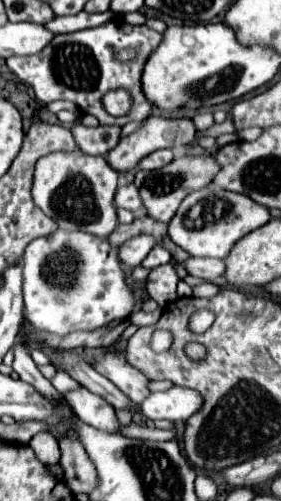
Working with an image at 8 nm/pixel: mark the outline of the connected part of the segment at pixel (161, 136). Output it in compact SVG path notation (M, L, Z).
M149 117L139 131L123 137L119 145L107 153L107 163L117 173L131 171L153 151L193 143L195 133L197 129L191 119Z

